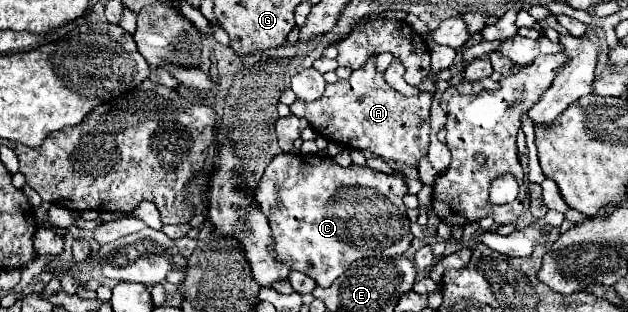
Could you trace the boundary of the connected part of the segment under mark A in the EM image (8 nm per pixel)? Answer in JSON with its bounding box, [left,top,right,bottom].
[291,55,433,167]

